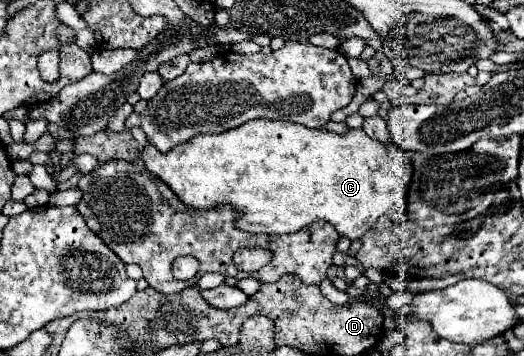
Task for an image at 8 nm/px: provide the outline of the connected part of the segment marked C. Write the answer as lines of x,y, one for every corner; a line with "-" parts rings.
253,119
249,123
243,123
241,127
235,127
231,131
225,131
225,133
217,133
217,135
197,135
177,147
173,147
171,151
167,153
161,153
155,145
147,145
143,151
141,151
141,161
145,163
145,167
157,175
161,181
165,181
169,185
169,189
187,205
187,207
193,207
193,209
215,209
219,205
229,205
233,207
239,217
235,221
235,225
241,229
241,231
247,231
247,233
293,233
293,231
299,231
307,225
311,225
313,221
327,221
331,223
339,235
345,235
349,237
351,241
353,239
361,239
363,233
367,229
371,229
375,225
375,221
385,215
389,217
391,221
395,223
405,223
407,221
407,189
409,189
409,183
411,183
411,161
407,157
407,153
403,149
397,149
397,145
389,143
389,145
383,145
371,137
365,135
363,129
349,129
349,133
345,135
337,135
337,133
331,133
331,131
325,131
325,129
307,129
307,127
301,127
297,123
289,123
289,121
273,121
273,119

